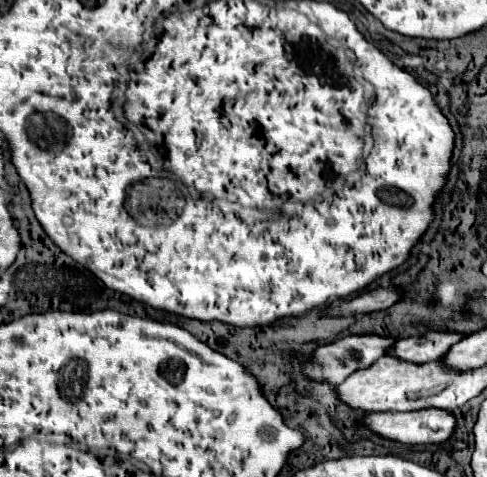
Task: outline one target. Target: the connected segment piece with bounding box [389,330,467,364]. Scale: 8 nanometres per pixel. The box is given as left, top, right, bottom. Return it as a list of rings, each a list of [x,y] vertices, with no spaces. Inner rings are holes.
[[[445,330],[445,332],[427,332],[425,336],[419,338],[401,338],[395,342],[393,350],[389,350],[389,356],[397,356],[401,360],[407,362],[431,362],[431,360],[439,360],[443,358],[449,348],[457,342],[461,342],[463,338],[467,338],[467,334],[463,332],[453,332],[453,330]]]

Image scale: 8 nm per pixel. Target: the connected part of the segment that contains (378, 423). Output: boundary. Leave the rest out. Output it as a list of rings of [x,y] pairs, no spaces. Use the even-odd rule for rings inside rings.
[[[437,408],[417,410],[413,414],[375,412],[365,418],[365,426],[379,436],[403,444],[439,444],[453,436],[457,418],[453,412]]]

